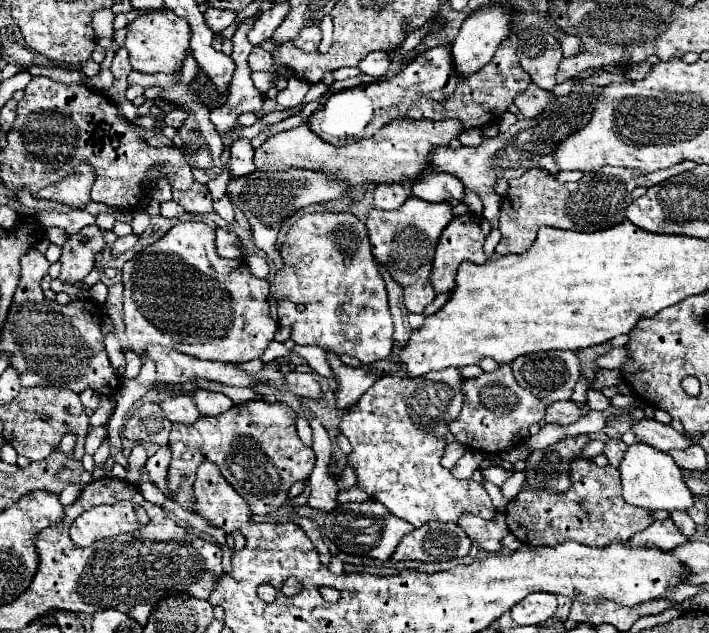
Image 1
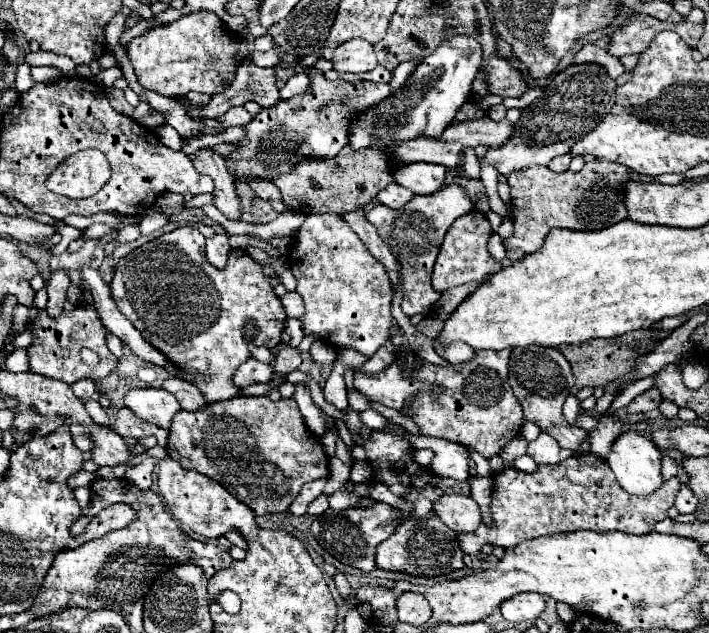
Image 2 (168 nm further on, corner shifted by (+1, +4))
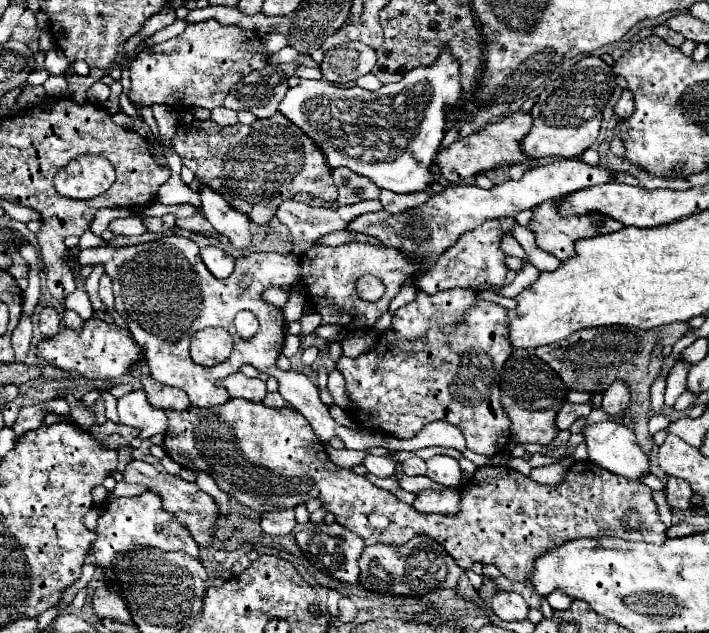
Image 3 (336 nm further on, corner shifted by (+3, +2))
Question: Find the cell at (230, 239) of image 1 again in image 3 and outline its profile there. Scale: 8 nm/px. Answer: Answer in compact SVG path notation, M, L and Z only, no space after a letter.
M204 246L200 250L200 256L202 256L202 262L216 278L228 278L234 270L234 256L226 254L218 246Z

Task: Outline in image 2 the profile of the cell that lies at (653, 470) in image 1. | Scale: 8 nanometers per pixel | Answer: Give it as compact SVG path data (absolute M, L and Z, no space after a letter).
M634 430L622 432L614 440L614 444L606 456L606 462L612 468L612 472L616 474L616 480L630 494L652 494L654 488L658 488L662 484L660 460L662 460L662 456L660 456L660 450L654 446L654 442Z

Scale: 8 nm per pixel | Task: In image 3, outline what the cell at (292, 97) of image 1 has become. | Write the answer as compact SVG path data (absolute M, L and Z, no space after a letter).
M444 46L440 56L432 64L414 68L400 82L386 84L376 92L368 92L358 86L340 88L326 80L300 80L296 86L288 88L278 110L296 126L300 126L322 148L330 168L346 166L356 174L368 176L374 184L384 190L410 194L430 190L430 186L436 182L436 174L432 172L432 168L424 162L418 162L414 156L428 156L438 152L448 124L446 108L454 108L460 100L460 64L456 64L456 58L452 56L450 48Z

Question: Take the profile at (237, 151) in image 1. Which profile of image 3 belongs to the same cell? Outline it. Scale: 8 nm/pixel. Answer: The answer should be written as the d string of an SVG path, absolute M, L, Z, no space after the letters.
M284 200L280 204L280 208L276 210L276 218L288 226L288 230L292 232L292 242L294 242L294 254L302 254L306 252L306 248L310 248L320 236L324 234L330 234L334 230L348 230L348 224L358 218L360 214L366 214L366 212L376 212L376 210L382 210L382 204L380 200L362 200L360 204L352 204L352 206L342 206L342 208L336 208L336 210L328 210L328 208L312 208L308 204L300 204L300 202L294 202L294 200Z

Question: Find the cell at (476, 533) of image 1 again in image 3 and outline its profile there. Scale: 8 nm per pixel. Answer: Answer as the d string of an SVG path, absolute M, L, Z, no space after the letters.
M424 490L418 494L414 508L422 514L446 514L446 516L454 516L460 508L460 494L452 492L452 490Z

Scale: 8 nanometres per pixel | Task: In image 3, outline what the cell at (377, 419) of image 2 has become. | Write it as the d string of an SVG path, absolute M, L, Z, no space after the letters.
M438 454L430 460L426 460L426 466L428 466L428 472L426 476L438 484L444 484L444 486L458 486L460 480L462 480L462 470L458 466L458 460L454 460L452 456L444 456L444 454Z

